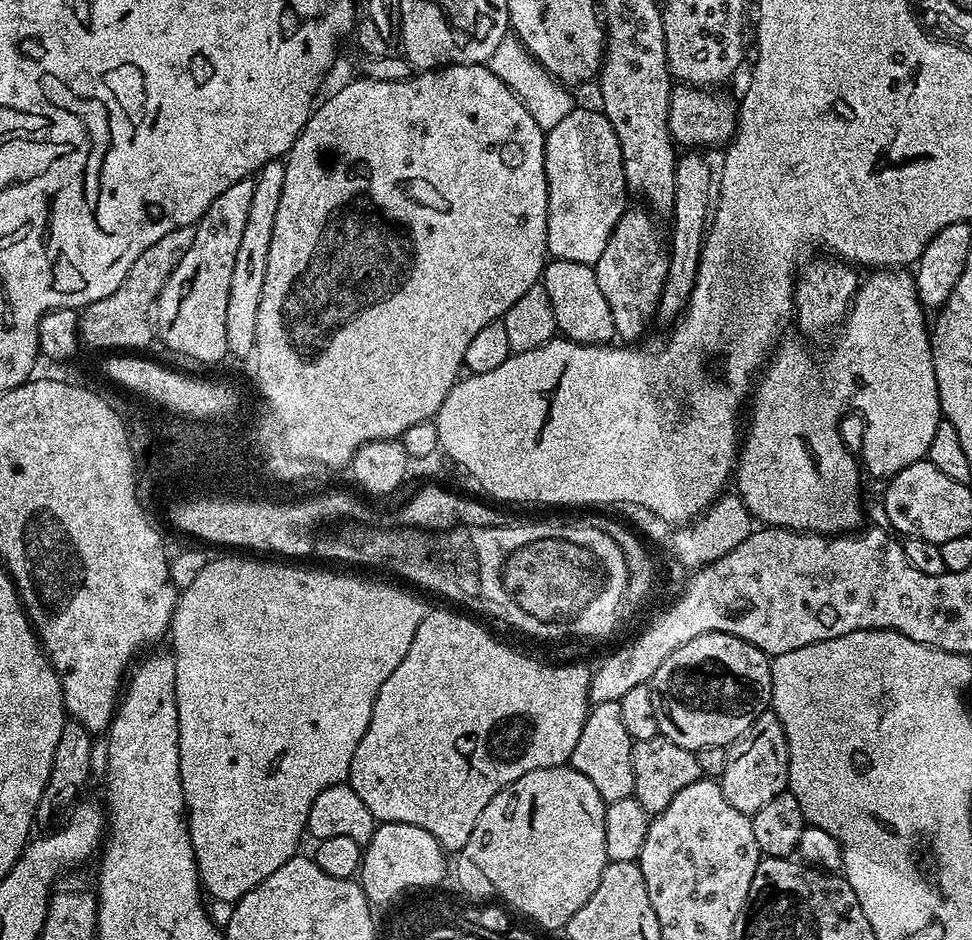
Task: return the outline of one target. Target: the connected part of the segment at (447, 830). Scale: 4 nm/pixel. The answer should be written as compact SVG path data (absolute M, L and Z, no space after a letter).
M436 608L433 612L432 609L425 611L422 622L418 622L418 628L414 630L414 636L410 642L410 648L406 650L406 656L402 658L402 662L398 662L398 666L392 671L390 678L386 678L386 682L382 682L382 686L378 690L370 714L370 722L366 726L366 734L362 734L362 738L354 750L354 758L350 762L346 777L348 787L354 790L354 794L358 794L358 798L362 800L373 820L382 824L402 822L410 826L418 826L422 830L434 834L436 841L444 847L445 853L448 854L459 853L464 849L474 830L474 822L478 822L478 814L482 814L486 802L490 802L490 798L494 798L494 794L498 794L507 784L513 784L518 778L527 776L530 770L558 768L571 761L574 745L578 742L578 734L582 734L582 726L588 717L590 707L588 683L592 680L590 668L580 662L554 662L554 670L570 670L576 676L568 676L570 680L568 680L566 688L558 688L558 684L556 684L556 690L544 698L546 704L534 706L536 710L532 710L532 712L518 712L518 710L526 708L524 706L526 704L526 686L534 686L536 684L534 678L544 678L540 664L534 666L534 658L531 655L523 656L522 653L515 652L514 649L507 648L504 644L499 644L482 625L475 624L471 620L471 618L473 619L471 615L464 615L466 616L459 616L456 612L447 612L444 608Z

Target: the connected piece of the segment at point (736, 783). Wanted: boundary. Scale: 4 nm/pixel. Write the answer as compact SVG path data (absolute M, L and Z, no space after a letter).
M765 710L757 716L756 721L737 739L727 745L725 768L718 777L718 783L726 802L740 812L754 813L777 792L788 787L788 740L775 712Z

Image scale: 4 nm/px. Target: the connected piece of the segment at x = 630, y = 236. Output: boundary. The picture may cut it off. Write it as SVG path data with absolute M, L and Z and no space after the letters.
M643 207L640 208L633 212L621 211L615 234L606 242L606 250L602 250L602 256L594 265L598 287L609 306L607 319L624 342L637 341L634 339L643 334L648 320L650 324L655 315L662 291L661 283L648 284L648 268L659 262L660 251L663 253L666 248L666 240L663 235L660 237L655 222L651 220L653 217Z

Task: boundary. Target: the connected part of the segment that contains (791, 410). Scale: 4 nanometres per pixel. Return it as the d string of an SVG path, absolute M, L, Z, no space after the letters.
M889 266L873 271L872 276L863 277L862 283L851 299L851 305L847 315L843 317L839 325L840 337L833 342L832 348L825 352L811 352L804 344L792 340L789 344L781 343L771 353L770 359L763 365L758 379L750 392L750 407L746 412L746 428L748 433L743 433L742 443L738 448L738 455L734 465L735 491L748 513L761 525L773 528L790 528L793 532L818 532L821 534L848 534L861 523L860 520L860 468L856 465L854 457L848 453L844 440L840 437L840 419L844 416L847 408L853 408L860 412L864 419L864 464L876 476L891 478L902 471L906 466L925 459L930 450L930 441L934 438L934 430L938 430L938 422L942 418L940 411L940 399L938 398L938 382L934 378L934 362L932 361L932 342L930 339L929 321L924 321L926 309L920 303L920 295L916 293L916 282L913 273L908 270L901 270L896 266Z

